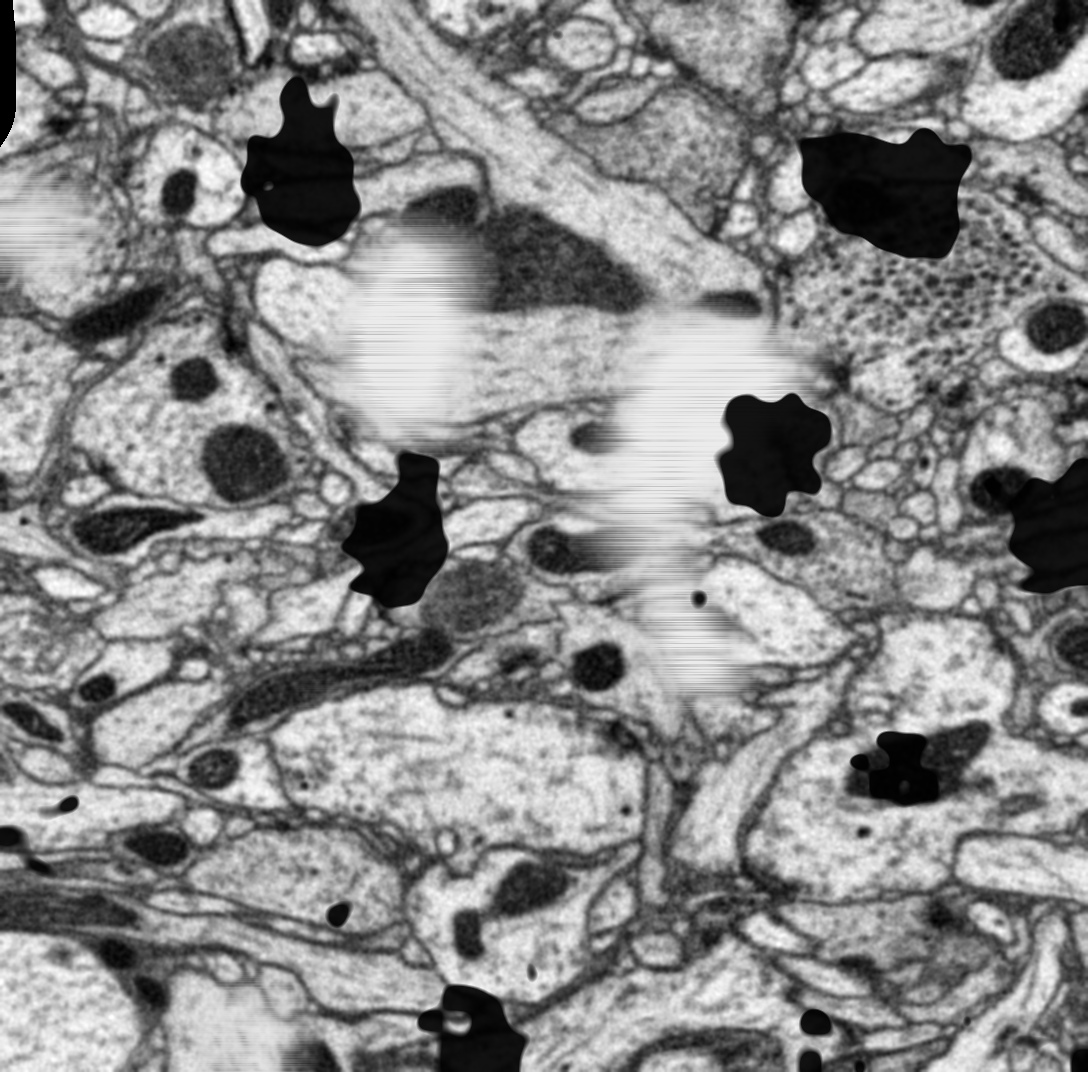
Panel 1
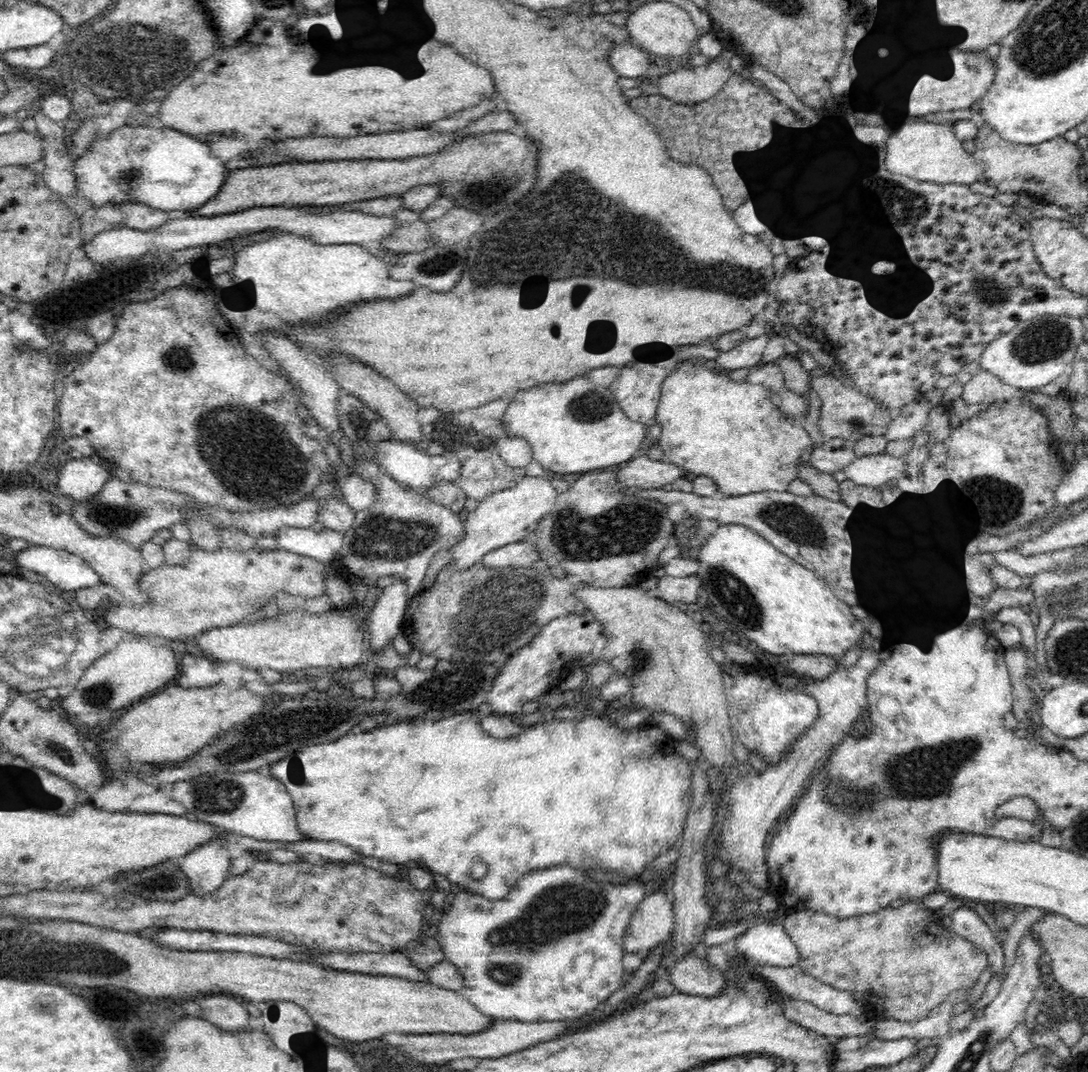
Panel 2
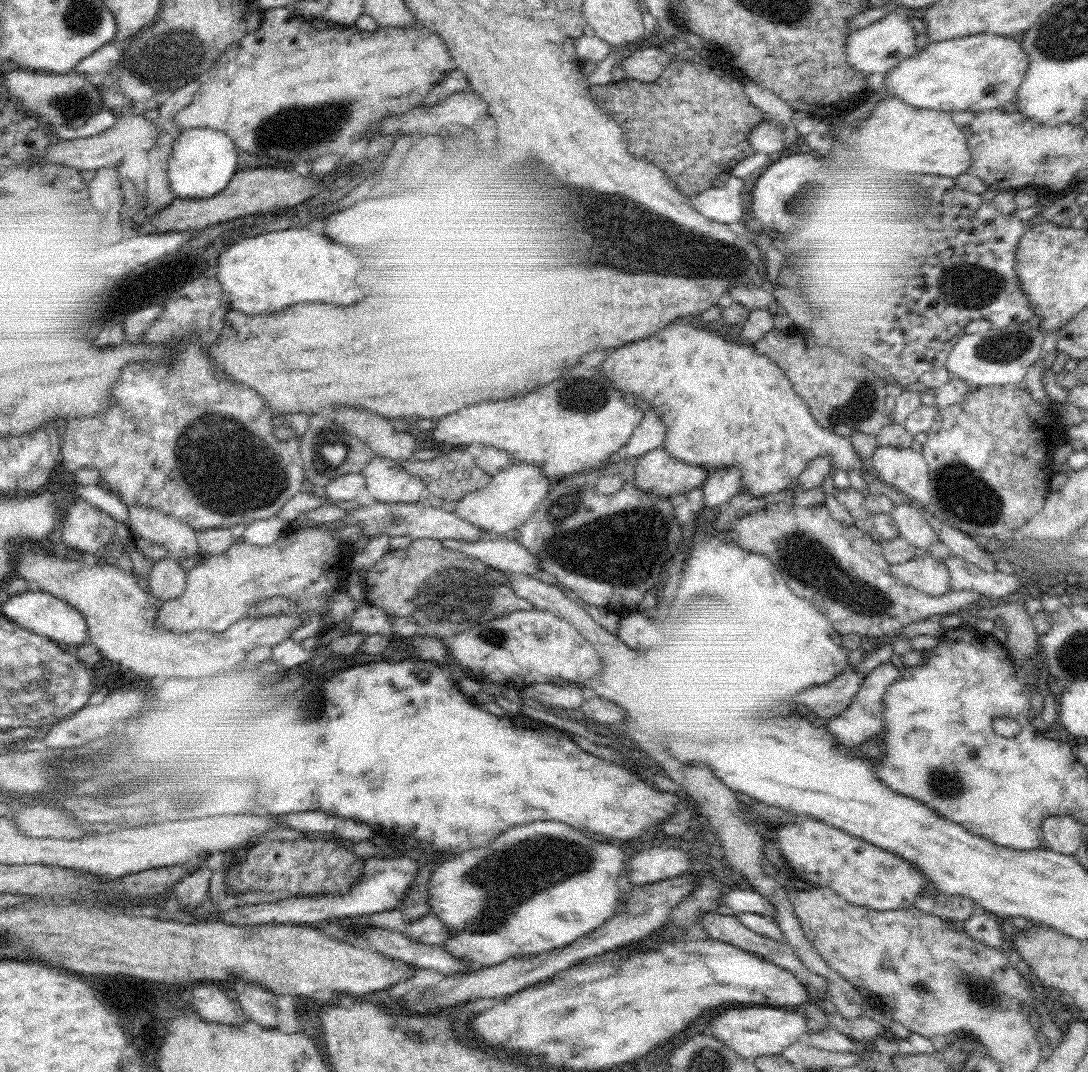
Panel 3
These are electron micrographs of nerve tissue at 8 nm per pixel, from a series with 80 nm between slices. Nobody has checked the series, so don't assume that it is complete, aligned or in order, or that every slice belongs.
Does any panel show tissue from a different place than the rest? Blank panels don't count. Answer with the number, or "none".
none

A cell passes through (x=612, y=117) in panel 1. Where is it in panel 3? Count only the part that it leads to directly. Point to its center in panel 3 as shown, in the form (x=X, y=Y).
(x=646, y=66)

